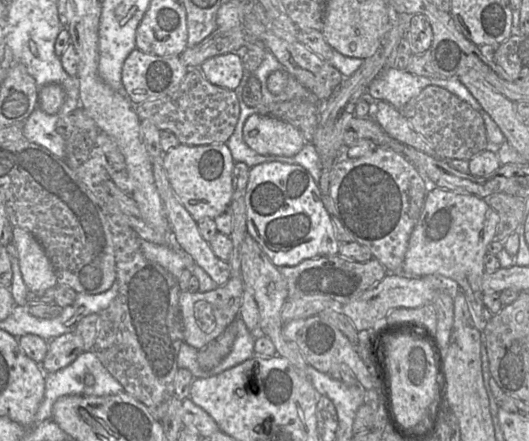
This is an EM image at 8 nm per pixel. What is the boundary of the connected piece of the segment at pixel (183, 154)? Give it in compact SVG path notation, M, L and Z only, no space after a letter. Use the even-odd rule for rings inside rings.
M179 144L164 154L166 176L182 205L195 221L214 219L230 205L235 161L226 144Z

